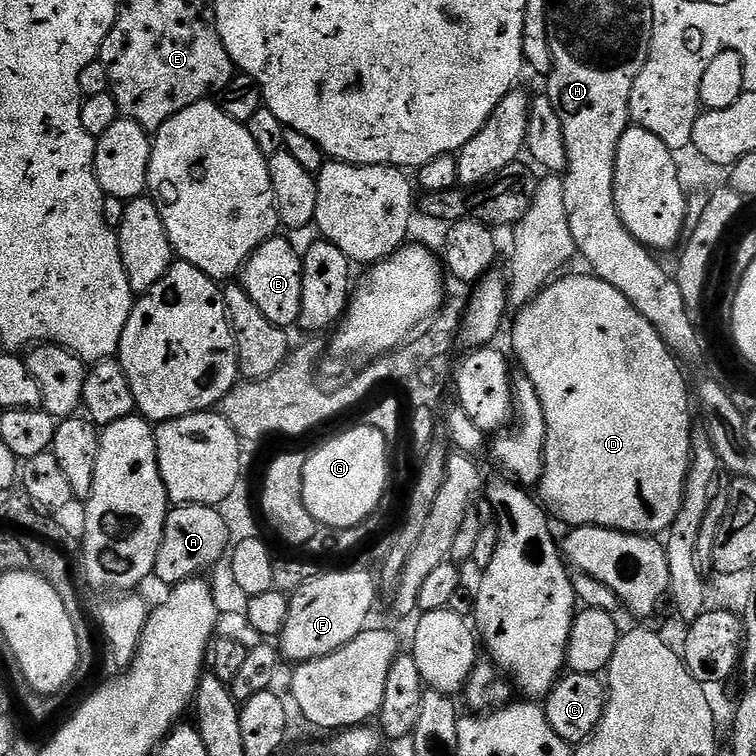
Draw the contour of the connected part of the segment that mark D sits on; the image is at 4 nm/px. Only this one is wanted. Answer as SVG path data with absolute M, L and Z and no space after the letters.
M569 274L561 275L559 278L552 281L547 288L543 288L542 291L532 299L529 304L524 305L515 313L516 321L512 324L512 348L516 351L516 356L520 359L523 375L528 377L530 382L534 382L534 390L538 390L538 398L542 398L542 410L546 414L546 438L544 439L544 473L540 479L538 485L538 500L541 505L553 517L556 516L562 523L568 524L567 526L587 526L589 528L613 528L616 532L631 532L638 536L646 536L649 534L664 534L667 533L668 527L674 522L674 518L678 518L678 510L682 506L684 501L684 491L688 485L688 474L692 470L692 438L694 435L694 429L692 429L692 408L688 405L688 384L684 381L684 376L680 373L680 368L677 357L668 349L667 344L664 343L664 339L656 333L656 327L647 320L647 318L641 314L628 299L622 295L618 290L614 290L614 286L610 286L604 280L598 279L591 274L585 274L585 276L568 276Z

